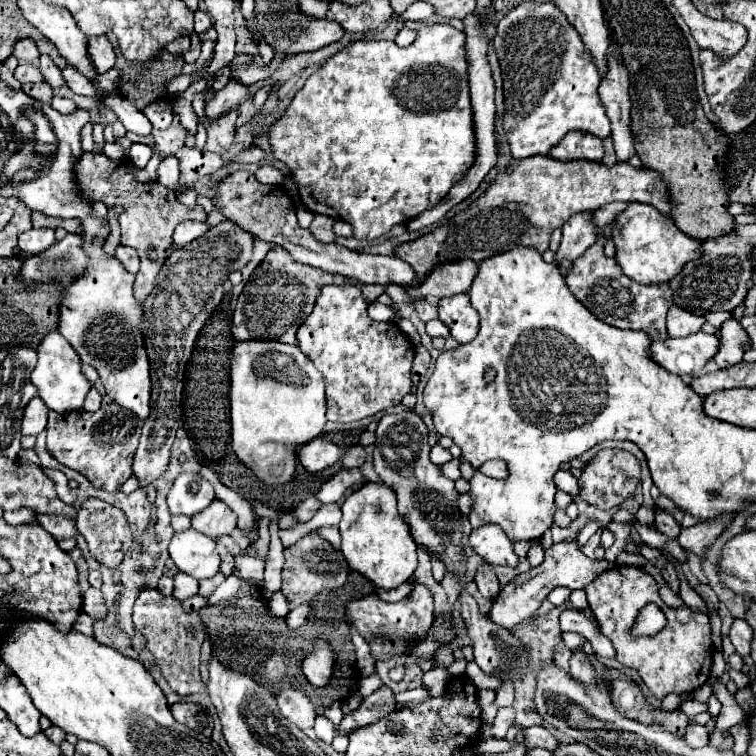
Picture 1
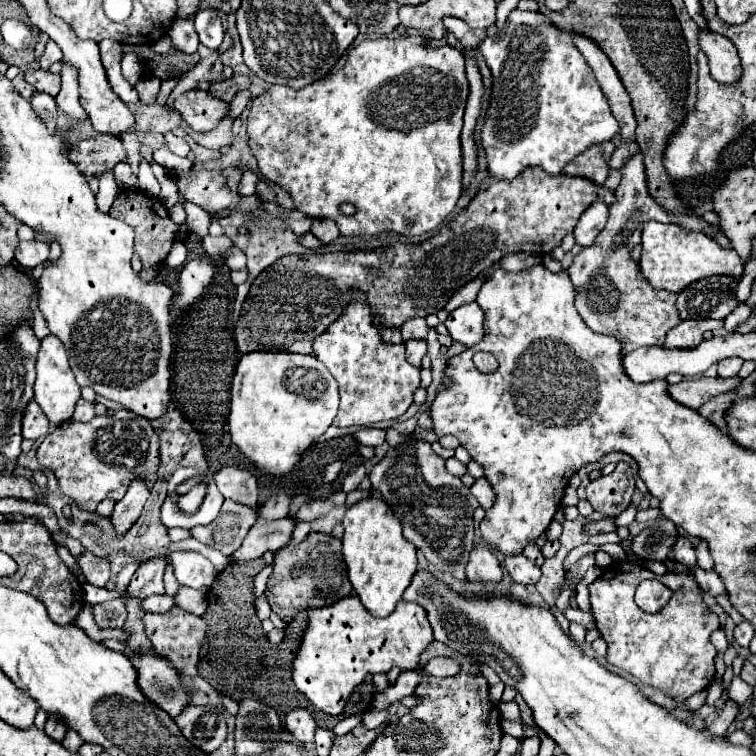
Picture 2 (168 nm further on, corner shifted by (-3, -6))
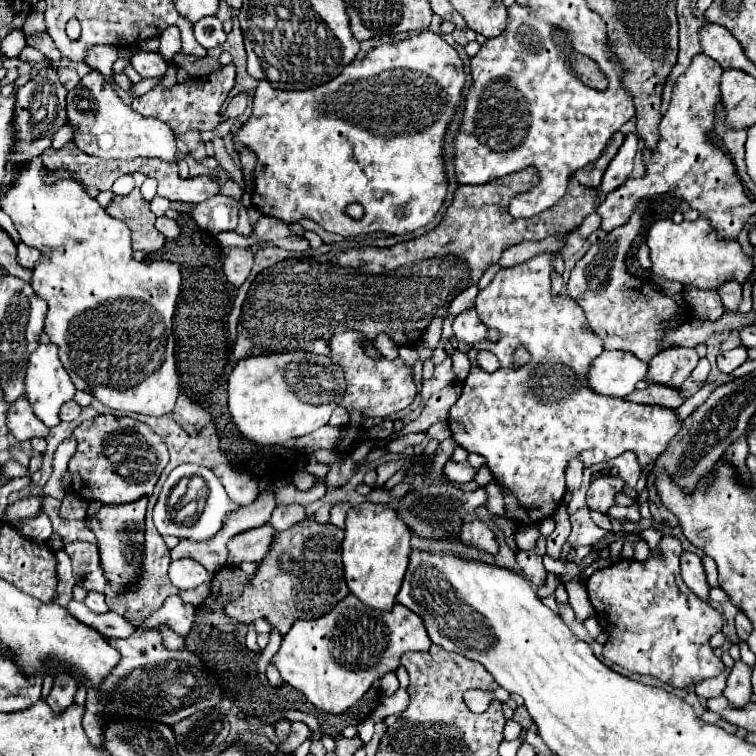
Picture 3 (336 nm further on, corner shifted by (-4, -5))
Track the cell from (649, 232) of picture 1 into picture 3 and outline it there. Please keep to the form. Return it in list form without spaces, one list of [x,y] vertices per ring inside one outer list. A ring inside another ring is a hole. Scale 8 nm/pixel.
[[[700,216],[694,222],[674,224],[672,220],[658,220],[650,226],[646,244],[652,258],[652,274],[682,282],[684,286],[696,286],[702,290],[718,288],[724,280],[738,280],[744,284],[750,270],[754,270],[752,260],[742,252],[742,246],[736,238],[720,238],[712,230],[710,220]]]

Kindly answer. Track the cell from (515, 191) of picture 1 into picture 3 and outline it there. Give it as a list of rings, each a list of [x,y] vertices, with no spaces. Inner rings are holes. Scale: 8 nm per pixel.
[[[524,168],[520,172],[496,178],[482,186],[460,186],[454,194],[452,204],[448,206],[442,222],[408,242],[394,244],[390,248],[352,248],[346,252],[328,252],[322,256],[304,256],[304,258],[290,258],[286,262],[278,262],[278,266],[266,268],[258,278],[252,282],[248,296],[242,306],[240,322],[238,322],[238,340],[234,346],[236,360],[260,354],[274,354],[274,352],[312,352],[312,354],[330,354],[330,338],[342,330],[358,330],[364,334],[366,354],[370,358],[382,358],[382,354],[372,344],[378,334],[388,334],[396,346],[412,346],[420,340],[424,328],[434,318],[446,318],[450,302],[468,286],[478,284],[480,276],[490,264],[500,260],[500,254],[524,240],[542,240],[554,234],[572,232],[582,220],[598,208],[594,198],[594,188],[586,188],[574,178],[568,182],[566,194],[546,212],[528,218],[516,220],[508,214],[508,202],[532,186],[538,184],[538,170]]]

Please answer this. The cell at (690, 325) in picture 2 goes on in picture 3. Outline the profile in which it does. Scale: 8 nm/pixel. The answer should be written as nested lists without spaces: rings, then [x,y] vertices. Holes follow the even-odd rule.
[[[666,348],[650,360],[650,370],[644,380],[648,384],[662,384],[680,390],[696,364],[698,354],[694,348]]]

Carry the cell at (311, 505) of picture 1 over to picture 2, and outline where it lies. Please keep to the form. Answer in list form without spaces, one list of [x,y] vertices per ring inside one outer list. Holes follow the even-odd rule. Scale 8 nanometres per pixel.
[[[283,517],[277,521],[269,521],[269,523],[259,519],[251,527],[251,531],[245,537],[245,541],[241,543],[241,547],[233,553],[233,557],[237,561],[249,561],[249,559],[263,557],[265,551],[277,551],[277,549],[285,547],[291,539],[295,525],[297,525],[297,521],[291,517]]]

